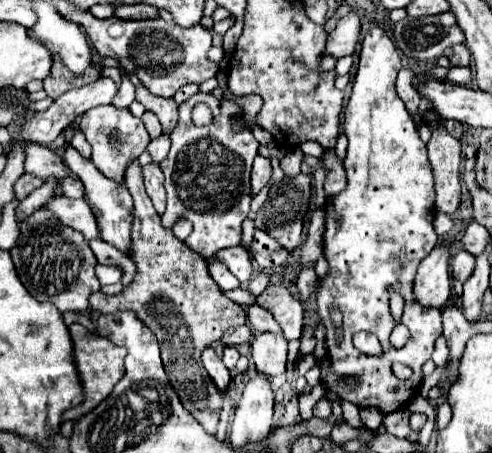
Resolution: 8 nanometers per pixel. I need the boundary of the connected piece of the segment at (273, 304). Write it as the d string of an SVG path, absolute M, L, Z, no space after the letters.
M270 283L264 293L256 299L260 307L266 307L278 321L278 325L284 331L284 337L288 343L298 341L302 337L304 327L304 309L302 305L290 295L290 291L278 283Z

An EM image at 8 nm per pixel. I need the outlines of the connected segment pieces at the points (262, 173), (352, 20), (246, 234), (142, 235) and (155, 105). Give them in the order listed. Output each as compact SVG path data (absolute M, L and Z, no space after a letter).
M258 155L254 159L254 167L252 167L252 193L258 193L262 187L266 187L270 181L270 175L272 175L270 159Z
M348 13L338 21L334 31L328 35L324 55L330 55L334 59L352 55L358 41L360 41L360 17L356 13Z
M246 219L246 221L242 223L242 243L240 243L240 245L248 247L248 245L252 243L252 239L254 239L254 231L256 231L254 221L252 221L252 219Z
M132 163L126 171L126 181L132 199L134 199L134 225L132 225L132 259L138 267L138 275L128 289L120 295L106 297L102 293L90 295L90 307L100 313L114 313L120 309L132 309L138 317L154 331L160 343L164 369L170 377L170 383L180 397L182 405L198 419L206 433L214 435L220 423L222 397L214 387L214 381L206 375L200 351L202 347L220 341L230 327L244 325L246 313L232 299L222 295L210 271L206 259L194 253L184 241L180 241L172 229L162 227L158 213L152 207L150 197L144 191L142 171L138 163Z
M144 85L136 87L136 99L146 107L146 111L152 111L160 119L162 133L170 135L172 129L178 123L178 105L176 105L176 101L152 95Z

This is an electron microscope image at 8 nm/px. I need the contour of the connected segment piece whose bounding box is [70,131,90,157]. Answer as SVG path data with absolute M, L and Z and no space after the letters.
M78 131L78 133L72 137L72 141L70 141L70 143L80 151L80 155L82 155L82 157L90 157L90 143L84 139L82 131Z

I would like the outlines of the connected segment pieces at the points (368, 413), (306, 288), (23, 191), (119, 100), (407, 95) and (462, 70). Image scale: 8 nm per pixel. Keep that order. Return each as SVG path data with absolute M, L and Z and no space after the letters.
M362 407L362 409L360 409L360 421L362 421L362 425L366 425L368 429L378 429L384 417L386 417L386 413L382 413L382 411L376 409L376 407Z
M302 267L300 269L300 275L298 275L298 289L302 293L302 301L308 299L308 295L314 291L314 283L316 283L316 273L314 273L314 267Z
M24 173L24 175L18 179L18 183L14 185L14 191L16 191L16 199L18 199L18 201L26 199L26 197L28 197L28 195L30 195L34 189L38 189L42 183L44 183L42 179L38 179L38 177L30 175L30 173Z
M122 73L122 83L120 83L118 95L114 97L112 103L114 103L116 107L128 107L132 101L134 101L134 85L132 85L132 81L128 79L128 75Z
M402 67L400 73L398 73L398 79L396 79L396 91L398 91L398 97L404 101L408 113L410 113L412 119L416 121L416 125L420 125L421 120L420 115L418 115L420 95L418 95L418 91L416 91L414 85L412 85L412 77L414 77L414 73L412 73L410 69Z
M452 67L446 80L459 85L468 85L472 83L473 76L469 67Z

